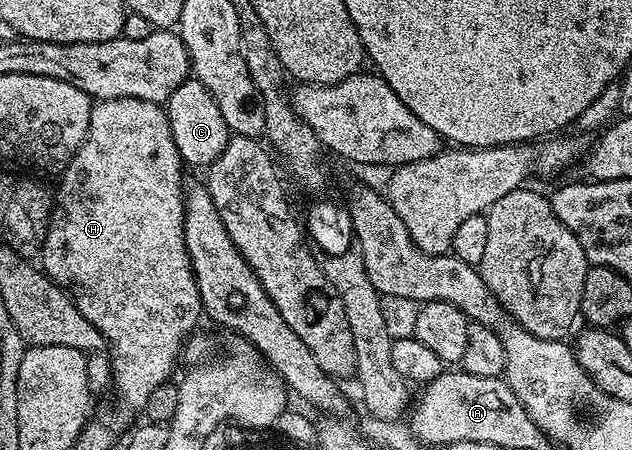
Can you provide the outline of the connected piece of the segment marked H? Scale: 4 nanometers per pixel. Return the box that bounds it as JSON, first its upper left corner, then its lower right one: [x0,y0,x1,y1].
[42,97,202,410]

